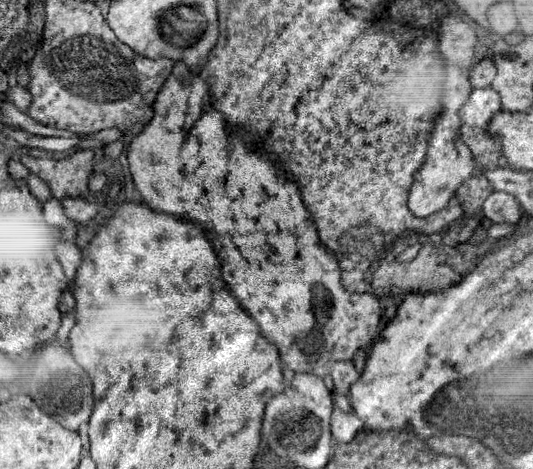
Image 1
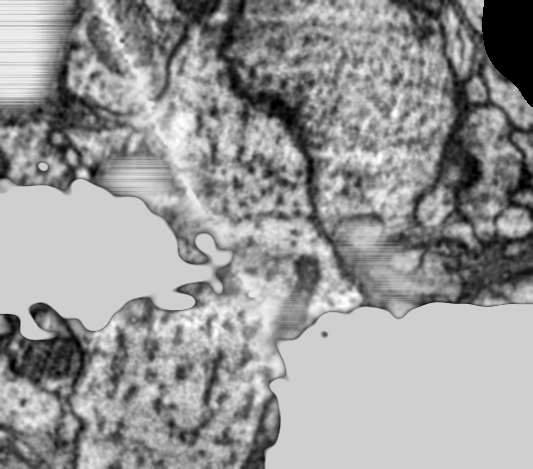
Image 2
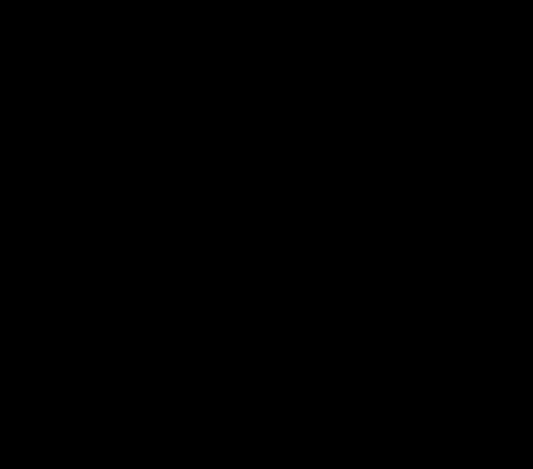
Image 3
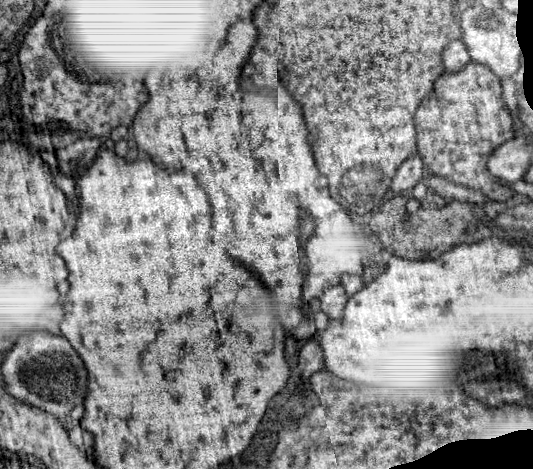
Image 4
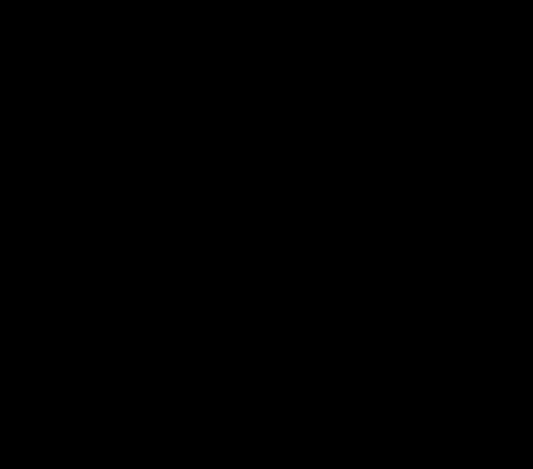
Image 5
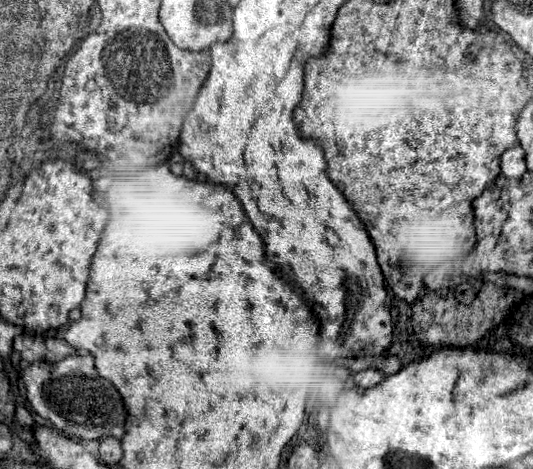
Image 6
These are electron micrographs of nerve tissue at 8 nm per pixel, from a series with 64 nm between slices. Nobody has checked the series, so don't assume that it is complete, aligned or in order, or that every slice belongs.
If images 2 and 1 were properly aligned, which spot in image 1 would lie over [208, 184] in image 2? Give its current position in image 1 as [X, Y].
[201, 203]

